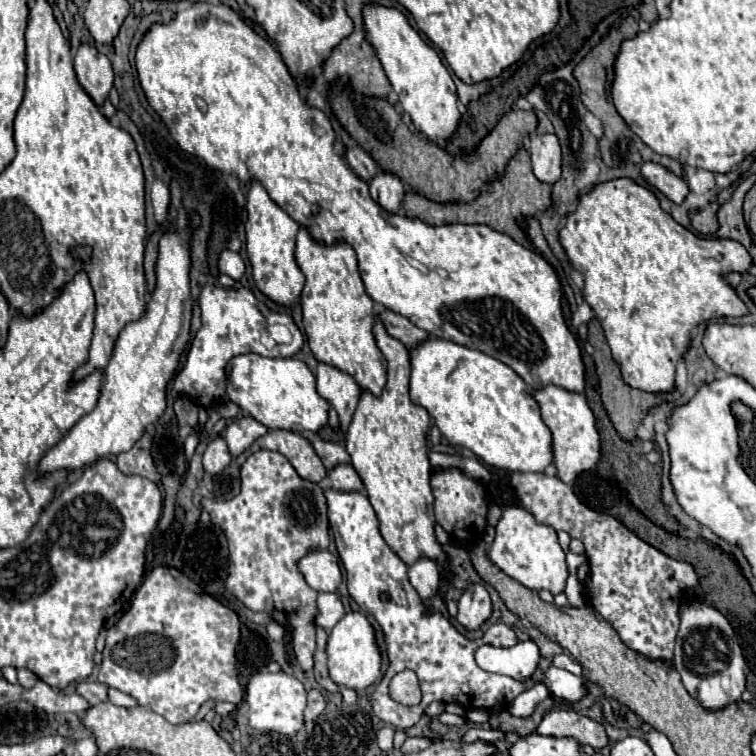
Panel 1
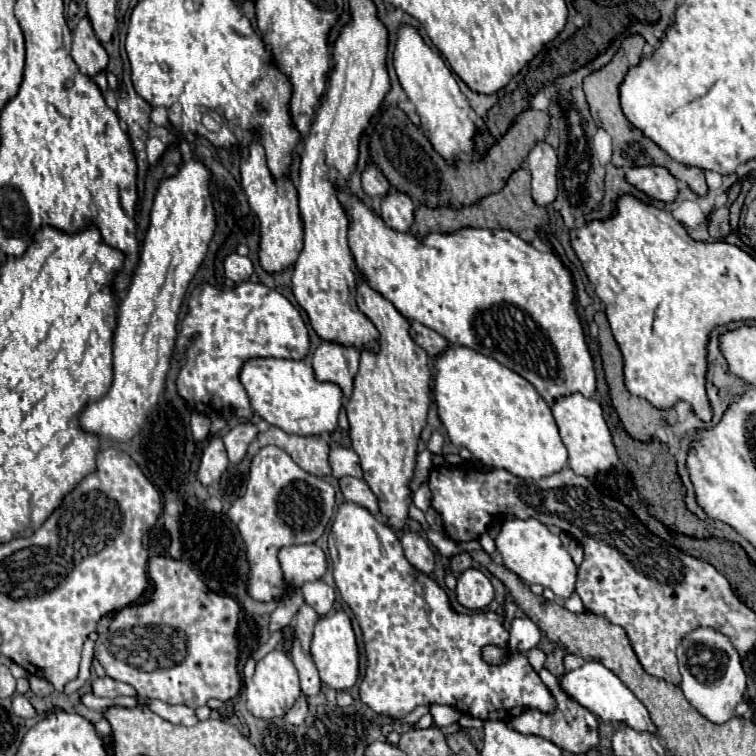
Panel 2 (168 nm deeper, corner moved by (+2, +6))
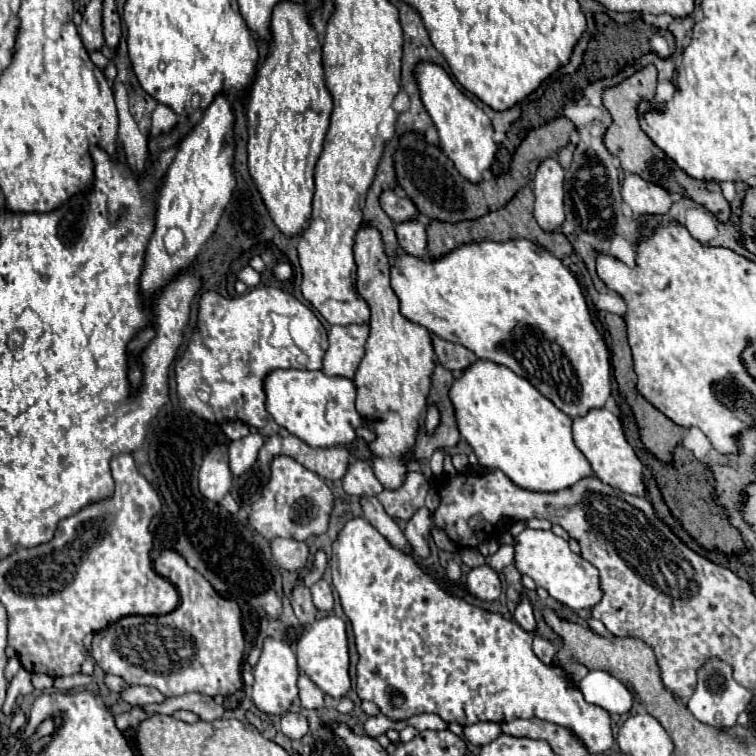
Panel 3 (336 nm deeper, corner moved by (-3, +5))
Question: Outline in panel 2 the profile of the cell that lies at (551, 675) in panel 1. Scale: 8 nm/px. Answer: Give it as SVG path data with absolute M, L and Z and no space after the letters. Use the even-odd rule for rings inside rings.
M588 661L584 663L580 669L570 671L568 675L564 675L562 679L562 689L574 699L578 701L582 707L586 707L588 711L592 711L596 717L604 719L604 721L620 721L626 723L628 727L636 729L636 731L650 731L656 733L656 725L652 723L646 707L634 697L634 693L612 673L608 671L600 661Z

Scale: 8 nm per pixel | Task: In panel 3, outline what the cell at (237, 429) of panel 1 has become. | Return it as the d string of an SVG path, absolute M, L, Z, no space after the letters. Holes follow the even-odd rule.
M253 432L229 444L229 464L231 464L231 472L235 478L255 464L257 450L261 448L261 444L263 444L263 436L259 432Z

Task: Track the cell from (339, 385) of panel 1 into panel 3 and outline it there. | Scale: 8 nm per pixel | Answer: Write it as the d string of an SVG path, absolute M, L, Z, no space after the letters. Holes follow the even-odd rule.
M331 326L329 348L323 356L323 372L329 376L353 378L365 354L369 326Z

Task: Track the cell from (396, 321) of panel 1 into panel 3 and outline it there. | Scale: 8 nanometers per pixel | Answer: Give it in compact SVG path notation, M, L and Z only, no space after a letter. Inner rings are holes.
M431 336L431 340L433 340L437 360L451 372L461 372L461 370L465 370L469 364L473 364L477 360L477 356L471 350L467 350L465 346L461 346L461 344L447 342L447 340L439 338L439 336Z

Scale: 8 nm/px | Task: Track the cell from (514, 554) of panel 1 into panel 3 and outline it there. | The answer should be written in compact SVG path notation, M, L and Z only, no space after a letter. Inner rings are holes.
M525 528L519 536L515 536L515 566L521 574L531 576L537 586L545 588L549 596L569 606L571 610L591 608L601 600L599 590L599 572L579 554L573 554L567 540L555 536L551 530L531 530Z

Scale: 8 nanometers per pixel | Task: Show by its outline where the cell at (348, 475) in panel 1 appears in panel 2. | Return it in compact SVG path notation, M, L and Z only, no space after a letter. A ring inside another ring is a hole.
M342 477L342 479L340 479L340 489L342 489L346 501L356 503L356 505L368 509L372 515L378 515L378 513L380 513L376 495L370 491L368 483L364 483L362 479L356 479L356 477Z

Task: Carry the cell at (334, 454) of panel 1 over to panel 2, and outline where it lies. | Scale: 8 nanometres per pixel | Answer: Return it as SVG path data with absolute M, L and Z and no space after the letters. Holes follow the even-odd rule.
M334 447L330 451L330 465L332 465L332 475L336 479L342 479L342 477L358 477L358 479L362 479L360 461L358 461L358 455L352 449Z

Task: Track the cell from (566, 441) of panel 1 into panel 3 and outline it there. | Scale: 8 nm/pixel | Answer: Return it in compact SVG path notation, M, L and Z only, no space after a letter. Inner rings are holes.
M593 408L585 416L573 418L573 442L585 454L585 458L591 464L593 474L601 482L605 482L605 484L609 484L621 492L627 492L627 494L645 496L645 484L641 480L643 464L635 456L629 442L625 440L619 416L615 416L607 408Z

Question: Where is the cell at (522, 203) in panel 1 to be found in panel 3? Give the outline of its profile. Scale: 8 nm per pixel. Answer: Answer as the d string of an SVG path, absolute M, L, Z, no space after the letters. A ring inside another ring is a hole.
M523 186L513 196L513 200L509 200L503 208L489 212L477 220L457 222L457 224L445 224L445 222L431 220L431 224L427 226L427 254L431 258L439 258L439 256L455 250L461 244L467 244L467 242L481 242L481 240L505 242L505 240L515 240L515 238L527 238L557 258L565 258L573 252L573 246L559 230L549 232L549 230L541 230L541 226L537 226L537 220L533 218L533 190L531 190L531 186Z

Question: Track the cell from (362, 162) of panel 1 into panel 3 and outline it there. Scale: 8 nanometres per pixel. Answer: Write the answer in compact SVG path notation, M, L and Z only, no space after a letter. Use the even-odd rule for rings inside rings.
M389 188L389 190L383 190L381 196L379 196L379 202L381 202L381 208L385 210L385 214L393 220L393 222L405 222L405 220L411 220L417 216L417 210L413 206L413 202L403 196L399 196L397 190Z

